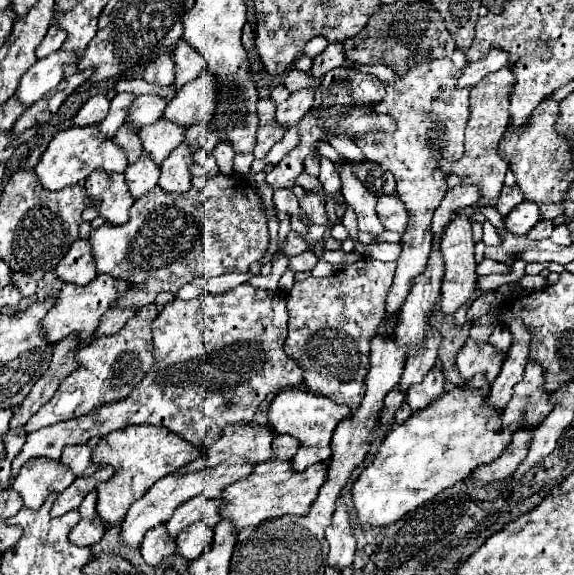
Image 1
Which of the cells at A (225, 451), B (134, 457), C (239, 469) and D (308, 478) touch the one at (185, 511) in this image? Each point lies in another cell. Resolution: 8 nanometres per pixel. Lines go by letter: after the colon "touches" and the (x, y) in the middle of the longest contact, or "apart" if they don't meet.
A: apart
B: apart
C: touches (190, 499)
D: touches (220, 505)

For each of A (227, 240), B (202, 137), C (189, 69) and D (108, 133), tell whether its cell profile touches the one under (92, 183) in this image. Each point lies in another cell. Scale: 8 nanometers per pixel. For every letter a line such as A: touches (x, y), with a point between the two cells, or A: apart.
A: touches (128, 218)
B: apart
C: apart
D: apart

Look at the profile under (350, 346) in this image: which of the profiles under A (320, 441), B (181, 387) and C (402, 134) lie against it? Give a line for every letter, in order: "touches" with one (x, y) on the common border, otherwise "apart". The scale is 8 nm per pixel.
A: touches (327, 397)
B: touches (285, 340)
C: touches (387, 294)

